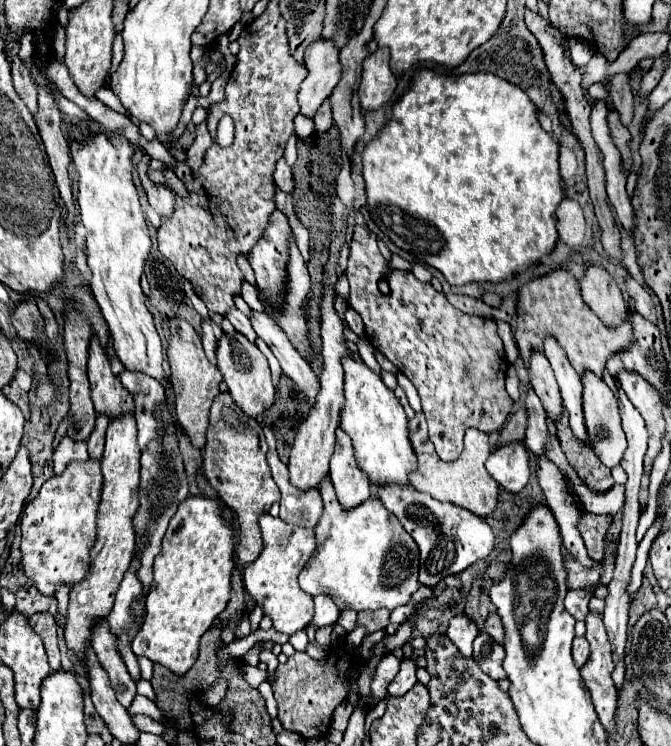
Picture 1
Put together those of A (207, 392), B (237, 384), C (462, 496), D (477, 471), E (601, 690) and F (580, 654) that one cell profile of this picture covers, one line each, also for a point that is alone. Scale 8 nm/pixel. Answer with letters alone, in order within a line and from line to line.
A
B
C D
E
F

